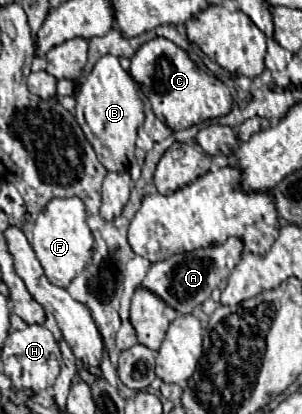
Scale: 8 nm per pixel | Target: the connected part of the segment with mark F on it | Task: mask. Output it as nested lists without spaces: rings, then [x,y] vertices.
[[[79,197],[51,199],[35,219],[31,245],[39,263],[45,269],[47,279],[57,287],[67,287],[73,277],[83,271],[93,249],[93,235],[87,227],[87,211],[83,201]]]

